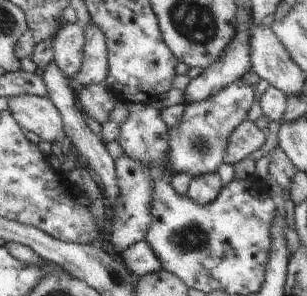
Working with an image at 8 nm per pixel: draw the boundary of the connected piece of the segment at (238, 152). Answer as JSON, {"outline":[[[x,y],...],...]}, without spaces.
{"outline":[[[247,120],[229,138],[231,138],[231,142],[229,142],[229,150],[225,156],[225,164],[237,164],[239,160],[243,160],[247,156],[251,158],[251,154],[265,144],[267,132],[263,132],[259,126],[255,126],[253,122]]]}

